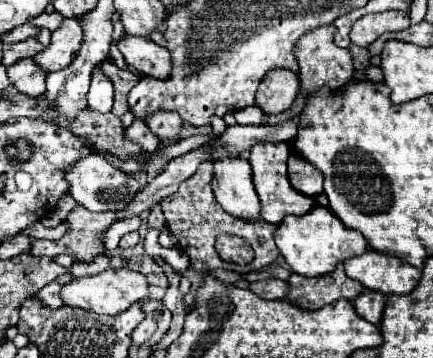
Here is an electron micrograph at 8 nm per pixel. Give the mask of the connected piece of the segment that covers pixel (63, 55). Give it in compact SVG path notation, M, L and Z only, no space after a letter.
M77 17L65 19L63 27L51 35L51 43L41 53L37 53L37 57L33 57L35 65L39 65L39 69L43 69L45 73L65 69L77 55L81 35L83 33L79 19Z

